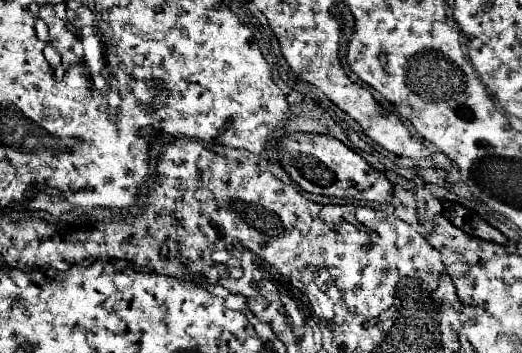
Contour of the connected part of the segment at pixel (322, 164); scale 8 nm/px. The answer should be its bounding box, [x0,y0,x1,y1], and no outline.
[279,134,393,202]

